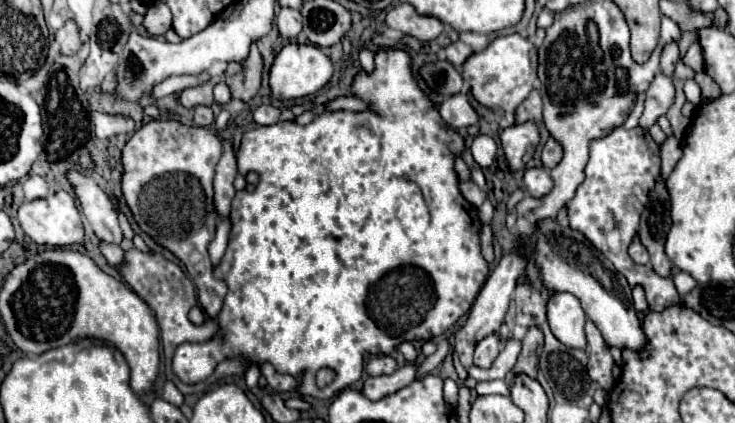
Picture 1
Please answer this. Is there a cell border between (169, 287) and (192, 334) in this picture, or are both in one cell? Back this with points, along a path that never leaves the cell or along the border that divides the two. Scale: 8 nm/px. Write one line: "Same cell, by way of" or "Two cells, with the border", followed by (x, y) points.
Same cell, by way of (190, 332)

